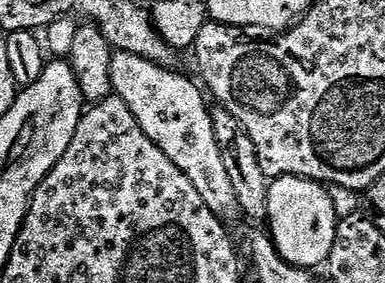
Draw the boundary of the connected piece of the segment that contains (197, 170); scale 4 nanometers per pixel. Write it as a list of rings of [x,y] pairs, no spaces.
[[[126,51],[114,54],[109,77],[116,98],[123,100],[127,109],[131,109],[139,129],[143,129],[149,140],[167,153],[169,160],[183,172],[187,181],[199,189],[199,197],[203,197],[207,209],[225,221],[238,218],[235,189],[231,189],[231,179],[227,177],[221,150],[215,141],[213,116],[210,108],[205,108],[206,96],[202,88],[180,75],[177,69],[160,67]]]

